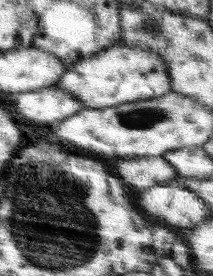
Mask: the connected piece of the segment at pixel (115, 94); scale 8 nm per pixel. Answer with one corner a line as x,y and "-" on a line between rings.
126,40
95,55
75,62
55,87
73,93
85,109
103,109
161,97
171,92
171,77
163,56
147,50
126,45

